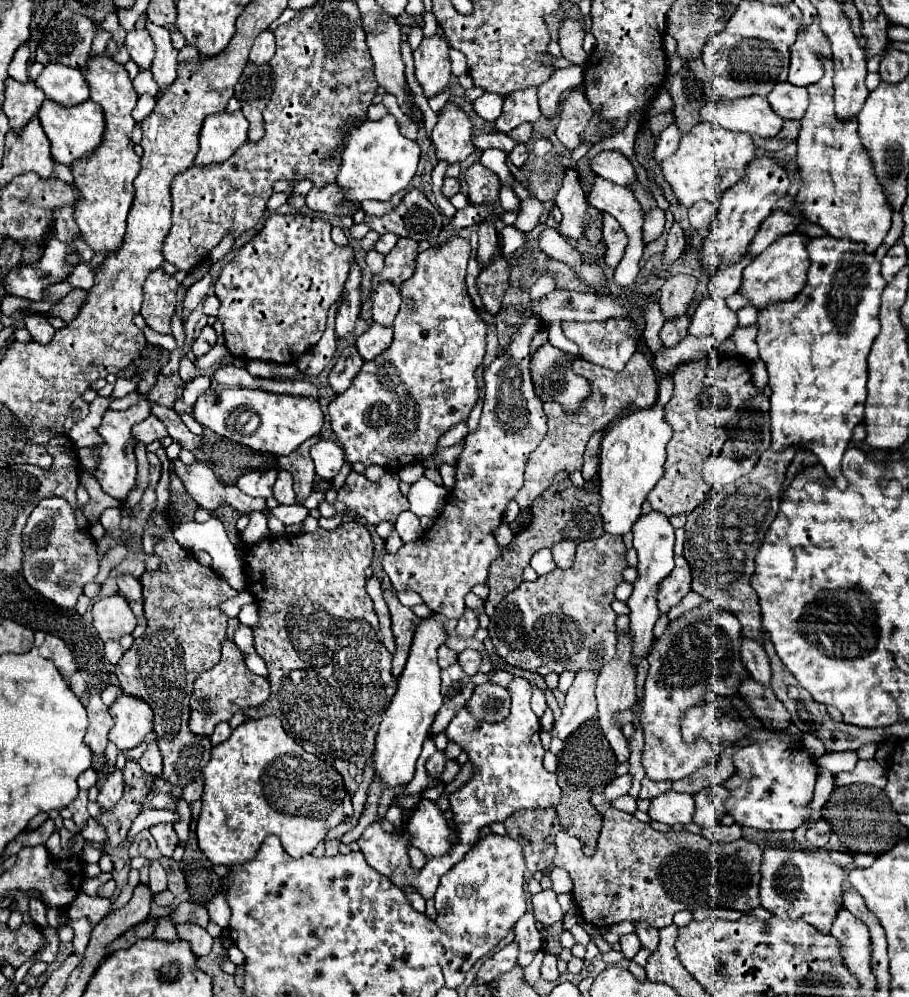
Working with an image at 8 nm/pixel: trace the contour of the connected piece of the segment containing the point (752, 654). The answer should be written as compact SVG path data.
M743 637L743 663L755 681L771 687L771 663L767 659L767 653L757 641L747 637Z

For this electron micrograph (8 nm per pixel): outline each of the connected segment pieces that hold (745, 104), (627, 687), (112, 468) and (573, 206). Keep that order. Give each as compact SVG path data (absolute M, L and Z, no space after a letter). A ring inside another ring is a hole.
M759 95L719 101L717 107L707 107L705 121L715 121L731 131L755 133L759 137L775 137L783 125L783 119L773 111L769 101Z
M631 631L619 633L617 635L617 653L607 665L603 665L603 669L599 673L599 681L597 681L597 691L595 691L597 705L599 705L599 725L603 729L603 735L609 741L611 749L615 751L619 763L629 759L629 743L623 737L623 733L613 725L611 719L613 719L613 713L629 709L637 699L637 667L631 663L631 659L633 659L633 635L631 635Z
M163 351L161 361L155 363L155 367L151 367L149 371L143 373L143 379L141 379L141 383L139 383L139 387L137 387L137 391L141 393L143 399L141 399L137 405L133 405L133 407L129 407L129 409L125 409L125 411L107 411L107 413L103 415L101 425L97 427L97 433L103 437L103 443L99 443L99 445L93 447L95 455L99 457L99 465L97 465L97 469L93 471L93 477L97 479L97 483L101 485L101 489L103 489L107 495L111 495L115 501L125 501L125 499L129 497L129 493L137 487L137 459L135 459L135 435L133 435L133 425L137 425L137 423L141 423L143 419L149 417L149 403L147 403L147 395L145 395L145 393L147 393L149 387L155 383L157 373L159 373L159 369L167 363L167 359L169 359L169 353Z
M575 169L565 171L563 185L555 197L555 203L563 213L559 233L567 239L583 239L583 219L587 217L589 201L579 185Z

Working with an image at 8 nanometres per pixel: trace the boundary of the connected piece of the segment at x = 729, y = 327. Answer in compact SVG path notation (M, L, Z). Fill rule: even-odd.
M707 297L697 307L695 315L691 317L689 333L693 337L713 337L717 347L723 347L725 341L737 327L737 315L727 307L725 299L721 297Z

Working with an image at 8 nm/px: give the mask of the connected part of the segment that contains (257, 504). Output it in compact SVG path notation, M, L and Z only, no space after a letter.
M179 459L175 461L175 471L181 477L187 493L199 503L203 509L219 509L221 505L231 505L239 513L261 511L265 509L265 499L247 497L237 485L225 485L215 477L211 467L203 461L195 461L191 465L183 465Z

